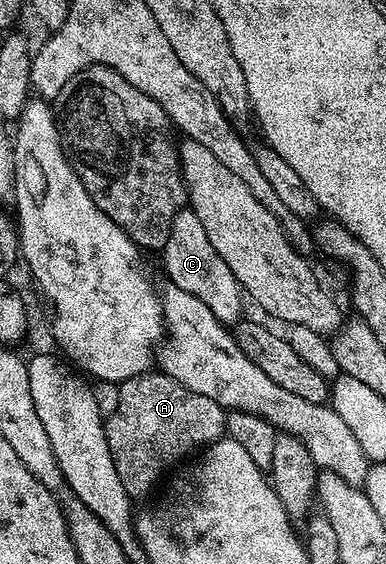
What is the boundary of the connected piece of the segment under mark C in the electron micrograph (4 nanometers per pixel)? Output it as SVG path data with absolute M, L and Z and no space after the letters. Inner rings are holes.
M185 208L174 216L170 224L170 240L165 244L164 270L168 273L167 281L173 286L182 288L182 292L190 292L190 296L198 296L219 322L236 324L241 321L240 313L244 310L245 295L242 293L238 280L230 268L226 268L226 260L214 252L214 244L210 244L206 236L206 228L202 228L202 220L194 216L190 208Z

